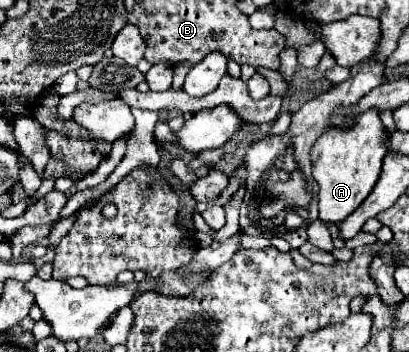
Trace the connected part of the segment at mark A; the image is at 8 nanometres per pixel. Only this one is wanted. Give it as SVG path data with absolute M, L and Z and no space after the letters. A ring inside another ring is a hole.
M374 108L360 114L356 118L356 126L348 130L330 128L326 134L322 134L316 140L314 150L310 150L310 160L312 160L312 176L320 188L318 218L322 222L338 224L346 220L372 192L382 170L382 160L386 156L386 140L388 140L388 132L380 122L378 110Z

